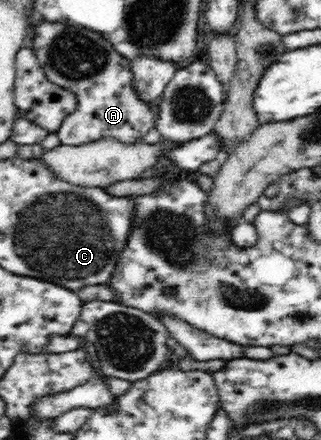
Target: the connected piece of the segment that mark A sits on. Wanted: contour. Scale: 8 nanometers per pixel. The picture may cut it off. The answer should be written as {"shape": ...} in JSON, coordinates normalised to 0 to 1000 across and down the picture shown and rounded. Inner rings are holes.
{"shape":[[[125,43],[93,109],[137,170],[240,220],[240,245],[199,264],[174,295],[190,330],[246,332],[327,314],[433,327],[486,286],[486,239],[445,234],[414,200],[408,136],[374,127],[315,75]]]}

